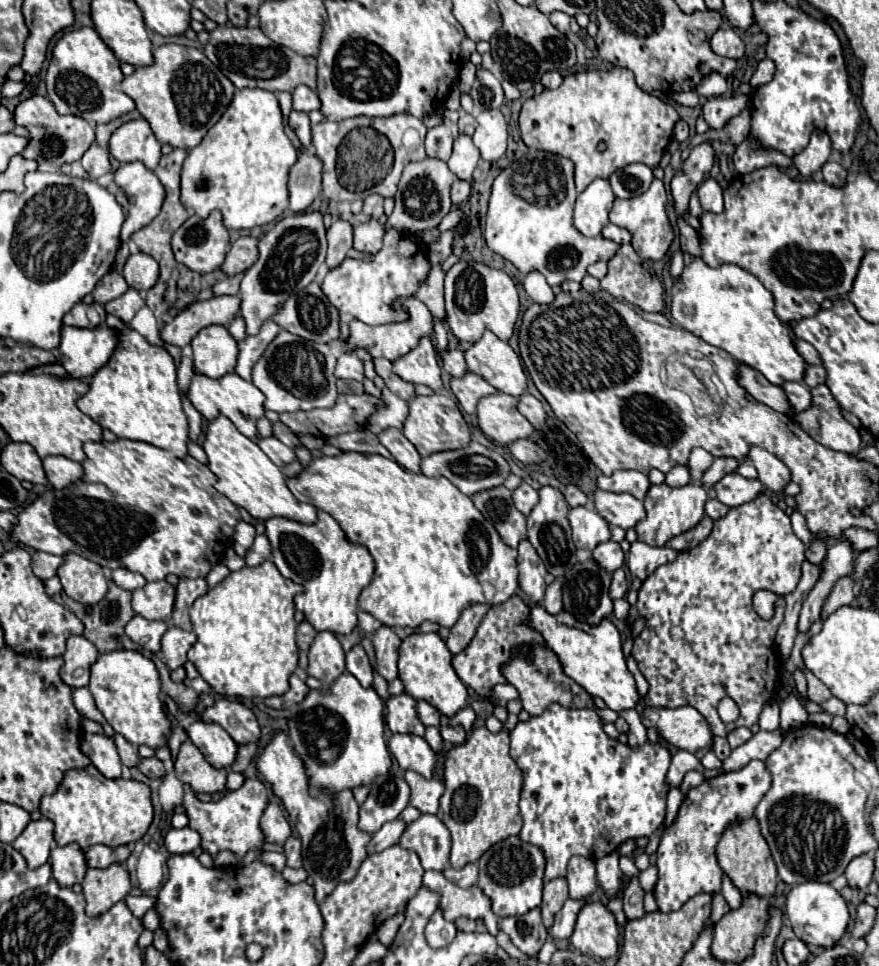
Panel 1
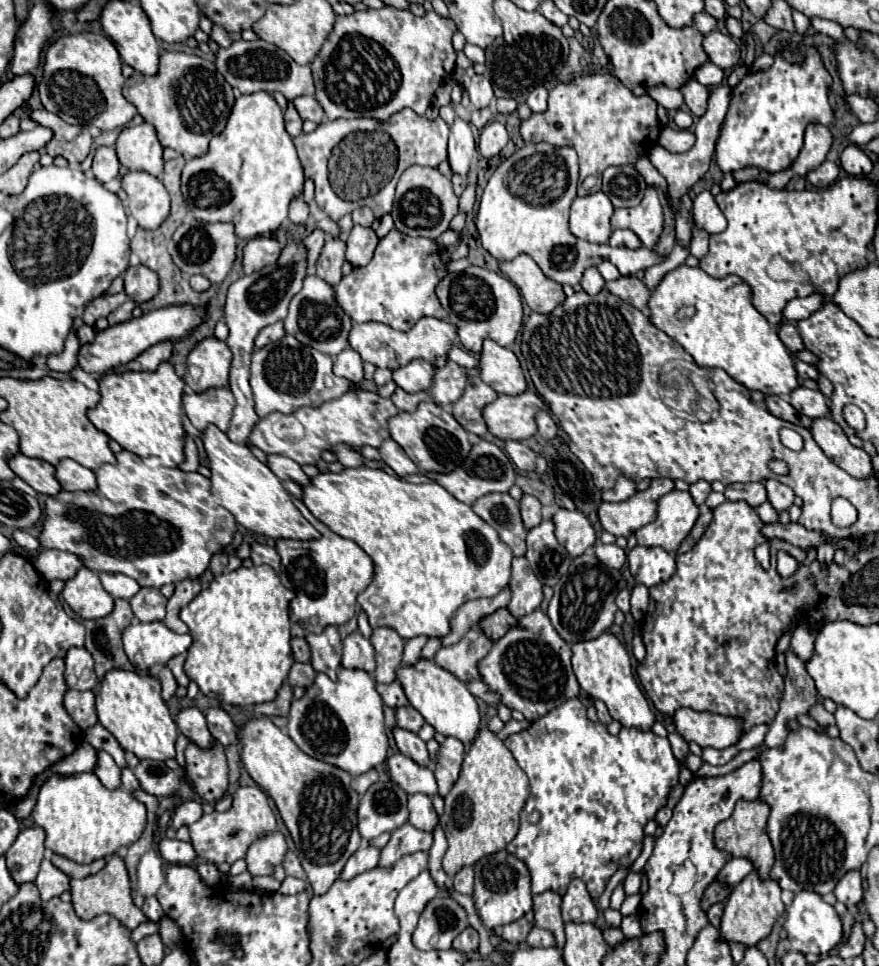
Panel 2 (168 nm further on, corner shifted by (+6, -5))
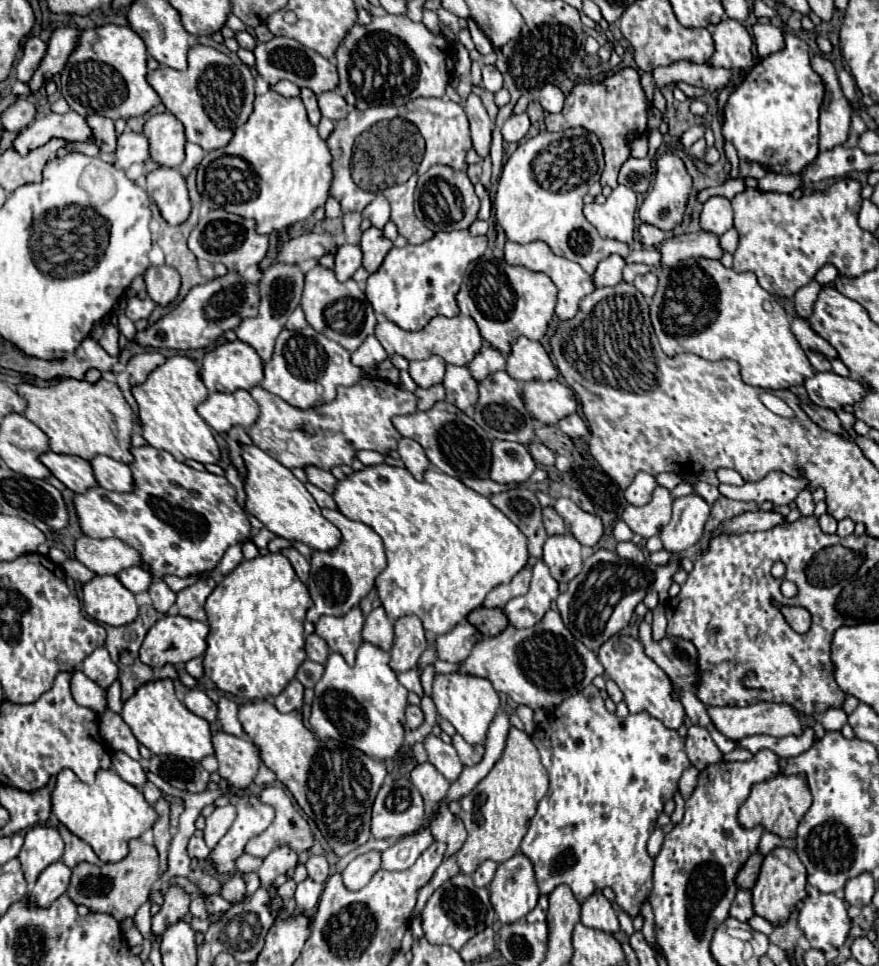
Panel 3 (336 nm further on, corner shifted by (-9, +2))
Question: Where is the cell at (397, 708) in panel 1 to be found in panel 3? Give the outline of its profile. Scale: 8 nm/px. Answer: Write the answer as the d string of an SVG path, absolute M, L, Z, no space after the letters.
M429 734L425 740L425 750L429 756L429 762L449 780L455 782L459 778L459 774L463 772L463 764L457 756L457 750L453 748L453 744L445 744L441 738Z

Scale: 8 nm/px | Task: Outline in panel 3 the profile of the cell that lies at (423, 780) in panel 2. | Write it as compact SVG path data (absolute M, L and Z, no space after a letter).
M429 762L425 764L417 764L411 770L411 782L413 786L419 790L421 798L427 804L437 804L447 796L449 790L449 782L443 778L443 774L439 774Z

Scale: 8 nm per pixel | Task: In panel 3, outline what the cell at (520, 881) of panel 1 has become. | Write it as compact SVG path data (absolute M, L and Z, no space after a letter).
M517 852L513 858L501 862L493 882L489 884L489 894L501 924L525 918L537 906L539 898L531 860Z

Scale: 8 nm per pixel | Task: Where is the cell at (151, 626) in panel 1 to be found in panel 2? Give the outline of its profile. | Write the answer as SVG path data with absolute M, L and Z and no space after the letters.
M136 621L128 625L128 629L124 629L122 643L130 663L140 671L148 671L154 663L166 665L168 659L172 659L178 653L184 653L190 647L192 637L174 633L162 621Z

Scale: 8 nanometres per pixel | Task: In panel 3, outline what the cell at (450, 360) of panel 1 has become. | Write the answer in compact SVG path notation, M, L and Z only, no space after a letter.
M447 366L447 374L443 380L447 390L447 402L457 406L459 410L469 410L477 402L477 382L471 378L465 366Z

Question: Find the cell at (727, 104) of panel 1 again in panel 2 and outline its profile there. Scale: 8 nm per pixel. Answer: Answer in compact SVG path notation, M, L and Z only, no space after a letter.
M690 79L682 89L684 95L684 103L690 107L694 117L702 117L704 109L706 109L706 99L708 99L708 89L704 85L700 85L696 79Z

